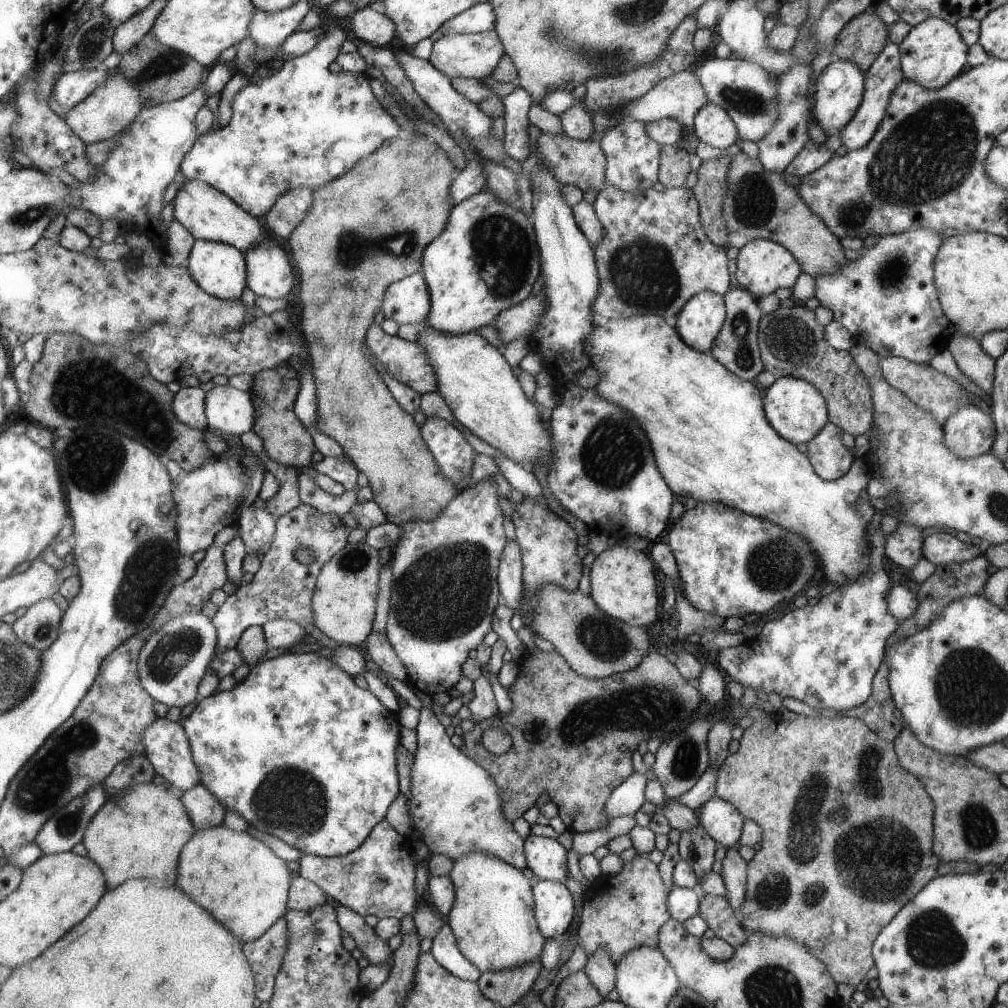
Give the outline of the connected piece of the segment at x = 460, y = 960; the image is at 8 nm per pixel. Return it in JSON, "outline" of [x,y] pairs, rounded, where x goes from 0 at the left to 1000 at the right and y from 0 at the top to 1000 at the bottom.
{"outline":[[[442,915],[431,927],[427,945],[441,962],[458,973],[472,974],[477,966],[469,956],[457,948],[451,930]]]}

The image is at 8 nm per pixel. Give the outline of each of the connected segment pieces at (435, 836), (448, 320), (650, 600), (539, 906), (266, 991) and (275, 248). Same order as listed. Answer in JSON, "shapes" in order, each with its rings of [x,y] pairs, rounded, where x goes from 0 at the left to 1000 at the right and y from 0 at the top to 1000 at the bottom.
{"shapes":[[[[416,685],[411,688],[420,697],[420,702],[411,722],[413,744],[404,794],[410,821],[417,825],[427,847],[455,854],[465,846],[479,846],[496,851],[514,862],[521,861],[523,852],[519,849],[519,833],[498,807],[497,788],[494,788],[490,772],[447,738],[439,719],[426,704],[427,690]]],[[[473,190],[449,203],[437,234],[426,240],[417,258],[418,271],[427,292],[427,305],[419,323],[450,332],[473,329],[477,323],[487,321],[498,309],[523,296],[535,272],[536,259],[530,224],[525,219],[517,209],[483,190]]],[[[606,541],[597,546],[584,563],[584,590],[600,609],[621,617],[624,621],[646,619],[652,613],[652,589],[650,589],[650,571],[648,560],[640,548],[628,548],[628,545],[615,541]]],[[[535,872],[529,878],[530,907],[542,932],[563,923],[568,909],[568,891],[556,875]]],[[[281,907],[257,931],[241,937],[241,945],[254,971],[254,989],[258,993],[266,993],[270,988],[274,966],[286,938],[285,919]]],[[[266,236],[242,250],[244,285],[256,295],[276,297],[289,288],[293,274],[281,246]]]]}

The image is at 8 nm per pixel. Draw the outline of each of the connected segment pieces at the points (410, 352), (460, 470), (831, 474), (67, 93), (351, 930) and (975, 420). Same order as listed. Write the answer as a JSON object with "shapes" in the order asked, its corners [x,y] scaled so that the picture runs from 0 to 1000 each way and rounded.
{"shapes":[[[[370,319],[363,327],[361,341],[366,349],[382,363],[388,375],[409,385],[417,392],[429,390],[435,386],[431,367],[425,359],[421,345],[414,338],[403,338],[392,332],[382,331],[382,328]]],[[[423,414],[418,422],[418,435],[429,446],[438,471],[447,475],[449,480],[458,472],[466,470],[471,448],[452,423],[441,416]]],[[[822,418],[800,438],[798,449],[806,458],[806,465],[818,477],[836,473],[844,464],[846,452],[834,439],[835,431],[835,427]]],[[[96,67],[63,71],[53,84],[54,97],[63,108],[70,109],[82,101],[110,72]]],[[[332,897],[333,914],[342,923],[344,929],[348,929],[353,939],[359,944],[368,957],[381,955],[389,948],[389,943],[384,935],[379,934],[373,927],[370,920],[366,920],[357,907],[345,900]]],[[[964,401],[946,408],[935,421],[935,427],[937,441],[952,455],[981,449],[988,430],[984,415]]]]}

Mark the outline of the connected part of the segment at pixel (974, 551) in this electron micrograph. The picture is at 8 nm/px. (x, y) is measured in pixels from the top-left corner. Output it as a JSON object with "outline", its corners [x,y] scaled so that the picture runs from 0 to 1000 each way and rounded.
{"outline":[[[933,527],[917,534],[915,552],[928,563],[951,560],[973,550],[974,544],[970,538],[953,538],[947,532]]]}

